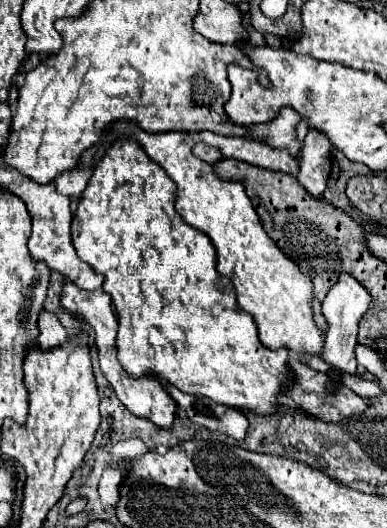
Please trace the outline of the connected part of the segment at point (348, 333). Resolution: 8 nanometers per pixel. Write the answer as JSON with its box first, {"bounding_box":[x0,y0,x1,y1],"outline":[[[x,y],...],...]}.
{"bounding_box":[321,275,371,391],"outline":[[[339,275],[339,281],[335,287],[331,287],[331,291],[327,293],[325,301],[323,301],[323,315],[329,323],[329,331],[325,335],[325,347],[321,353],[321,359],[325,363],[329,363],[333,367],[331,373],[327,373],[329,381],[327,381],[327,389],[335,391],[341,381],[341,373],[349,373],[349,375],[357,375],[357,361],[355,361],[355,345],[357,345],[357,323],[359,319],[365,315],[367,307],[371,303],[371,295],[365,291],[365,287],[353,279],[351,275]]]}

